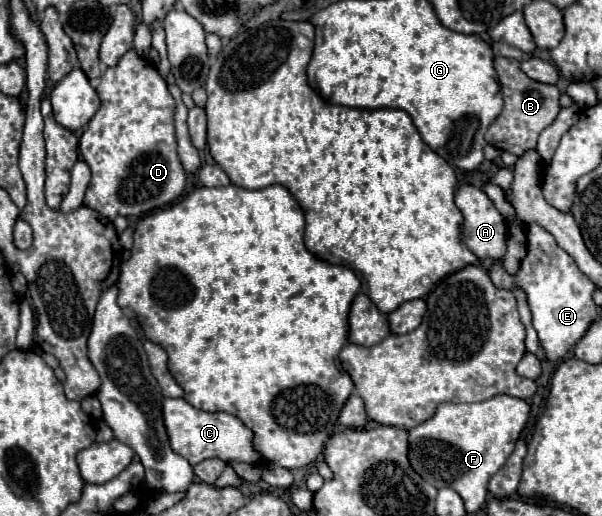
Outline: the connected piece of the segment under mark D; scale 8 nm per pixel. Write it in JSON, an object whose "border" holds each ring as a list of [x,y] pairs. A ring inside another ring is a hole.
{"border":[[[128,51],[116,67],[108,67],[100,77],[96,87],[100,95],[100,109],[90,119],[88,131],[80,137],[80,153],[82,159],[92,169],[92,181],[86,189],[84,205],[98,211],[108,219],[116,219],[118,215],[144,215],[152,209],[164,207],[182,195],[186,187],[186,173],[176,153],[176,129],[174,129],[174,111],[176,103],[172,93],[168,91],[166,81],[160,77],[156,67],[138,57],[136,51]]]}

